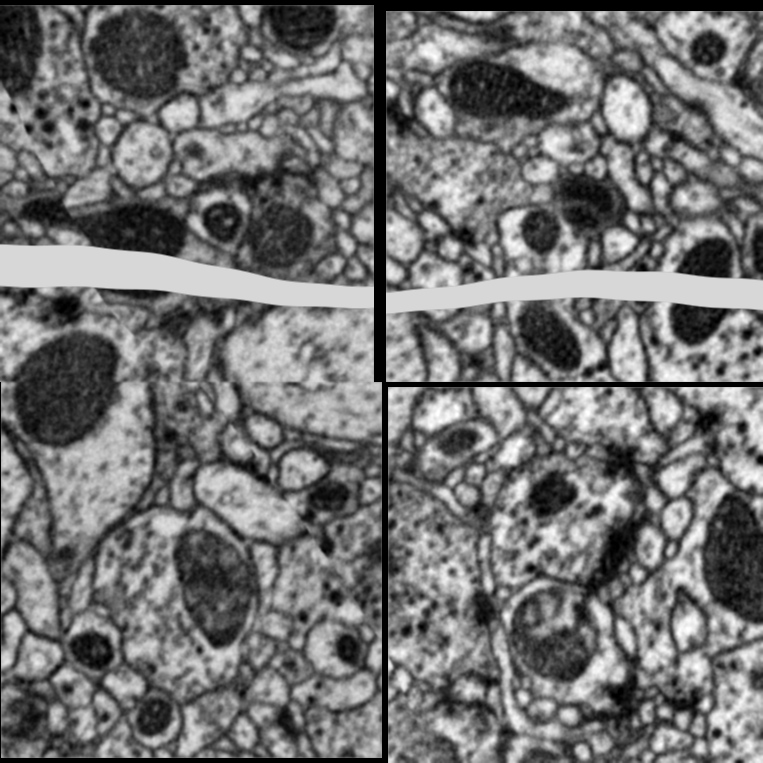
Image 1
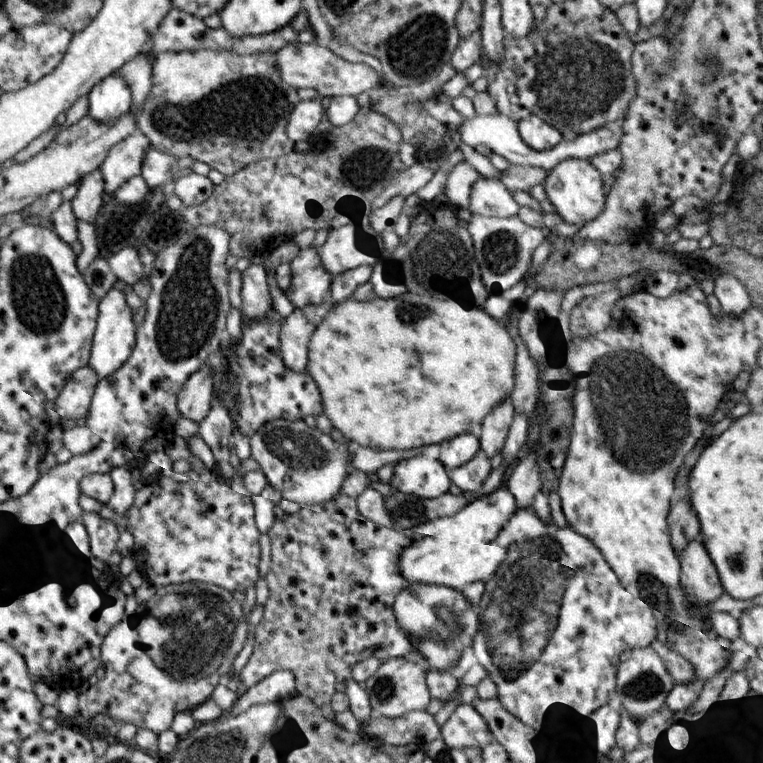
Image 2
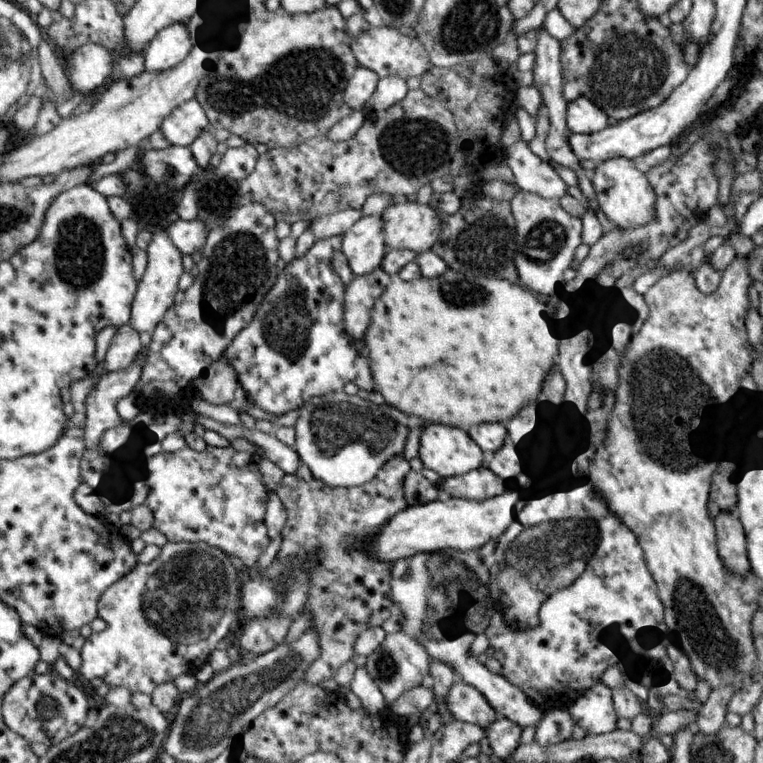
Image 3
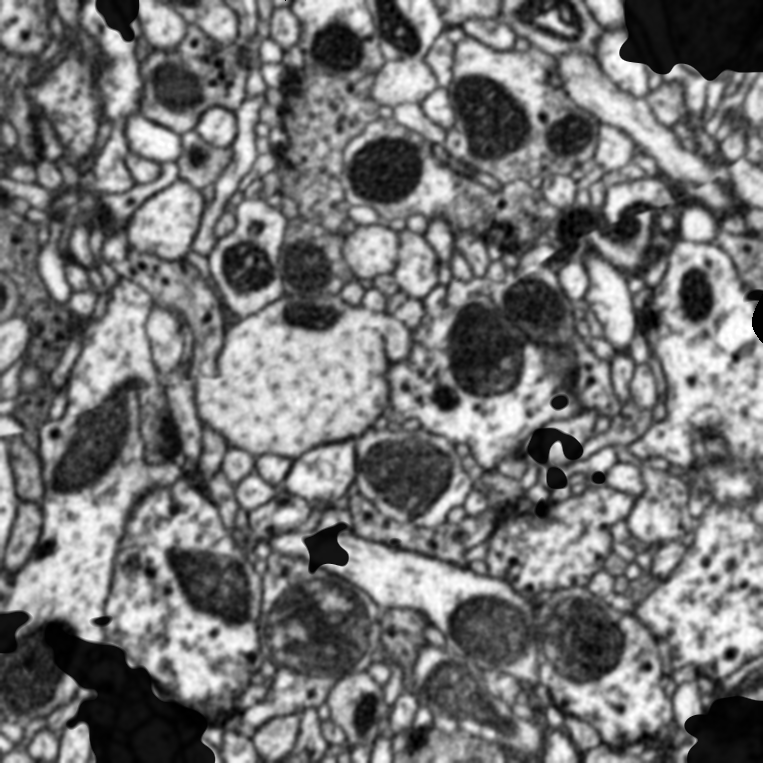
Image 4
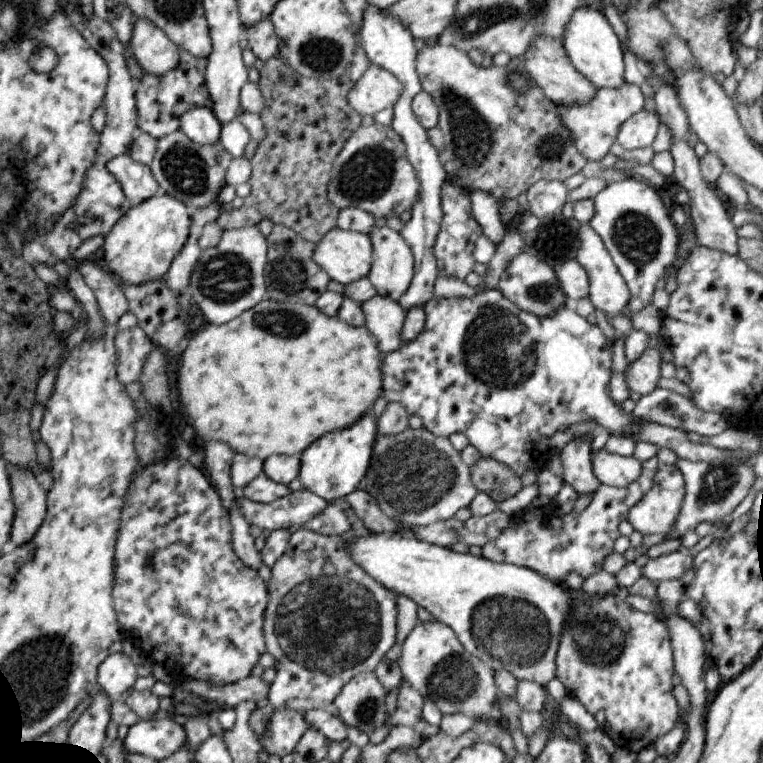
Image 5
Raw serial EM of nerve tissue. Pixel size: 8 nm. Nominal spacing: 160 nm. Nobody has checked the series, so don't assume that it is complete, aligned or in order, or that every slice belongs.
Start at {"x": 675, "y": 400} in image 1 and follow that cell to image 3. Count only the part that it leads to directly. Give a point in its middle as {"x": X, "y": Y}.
{"x": 123, "y": 352}

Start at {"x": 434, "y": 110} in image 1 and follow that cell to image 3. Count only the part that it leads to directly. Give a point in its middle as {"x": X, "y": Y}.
{"x": 363, "y": 83}

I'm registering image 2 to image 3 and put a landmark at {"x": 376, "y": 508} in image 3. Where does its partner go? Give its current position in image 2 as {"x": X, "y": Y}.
{"x": 372, "y": 539}

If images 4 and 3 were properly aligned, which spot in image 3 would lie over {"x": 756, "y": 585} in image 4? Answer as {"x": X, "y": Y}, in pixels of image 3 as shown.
{"x": 8, "y": 535}

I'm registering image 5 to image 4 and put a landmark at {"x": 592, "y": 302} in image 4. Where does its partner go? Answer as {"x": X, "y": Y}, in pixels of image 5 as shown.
{"x": 603, "y": 298}

